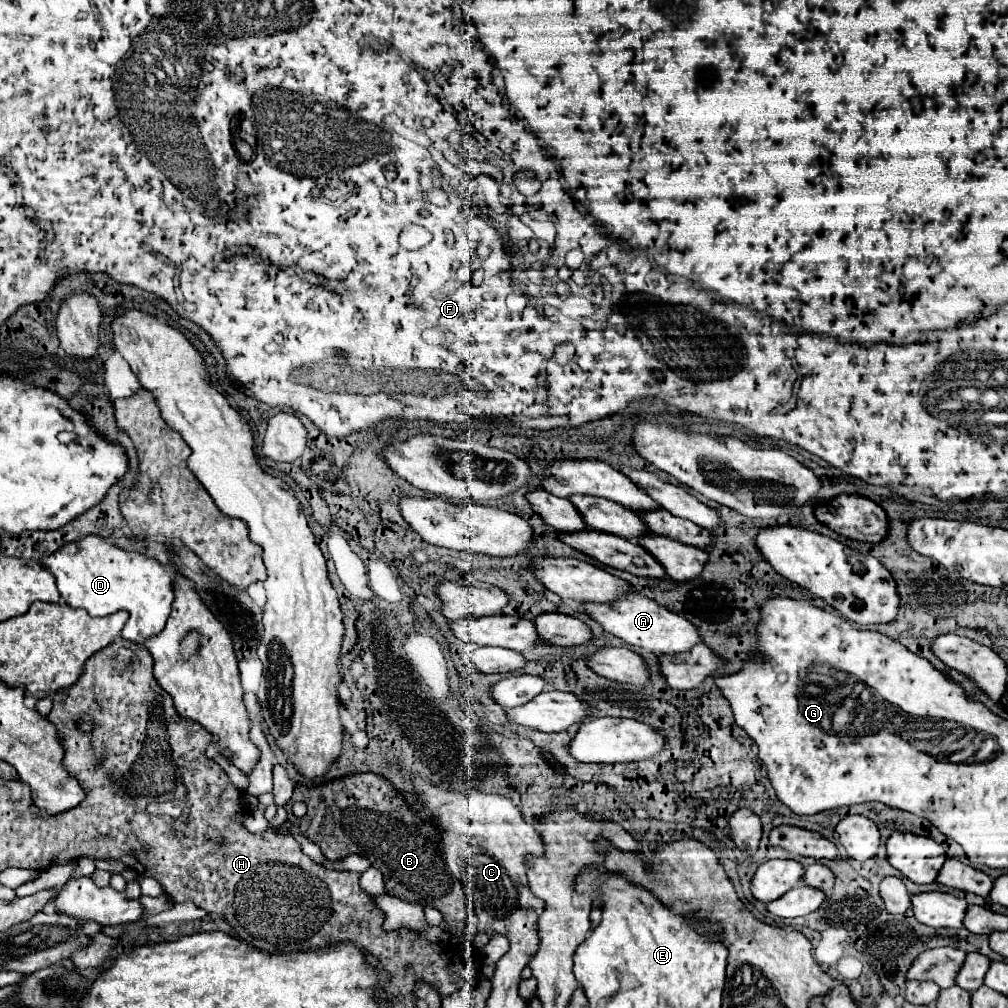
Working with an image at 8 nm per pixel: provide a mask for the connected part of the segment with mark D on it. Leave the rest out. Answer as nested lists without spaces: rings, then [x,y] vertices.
[[[86,535],[80,541],[62,545],[62,549],[46,555],[42,565],[56,577],[62,599],[76,609],[86,609],[92,617],[104,617],[126,609],[130,619],[126,623],[126,639],[138,645],[146,637],[164,629],[170,605],[174,601],[172,581],[174,573],[168,565],[158,563],[136,551],[124,551],[114,541],[102,535]]]

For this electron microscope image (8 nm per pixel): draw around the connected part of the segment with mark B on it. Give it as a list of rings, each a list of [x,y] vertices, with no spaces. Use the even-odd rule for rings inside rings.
[[[356,773],[314,787],[298,783],[284,809],[292,823],[288,833],[302,833],[318,843],[326,859],[340,861],[350,853],[362,855],[384,875],[386,893],[422,907],[434,907],[444,915],[444,921],[462,921],[470,917],[462,883],[450,877],[442,859],[438,829],[410,811],[394,791],[394,785],[386,779],[374,773]],[[298,801],[308,809],[304,817],[292,813],[292,805]]]

